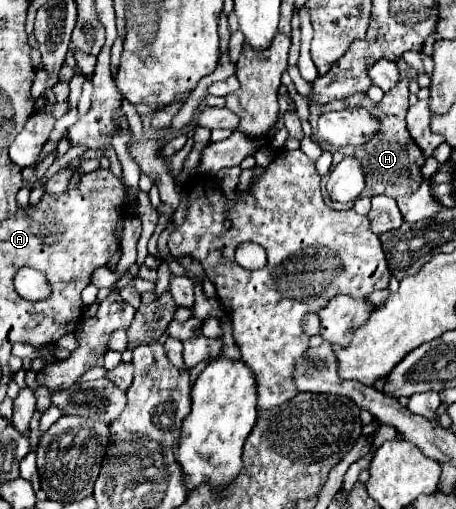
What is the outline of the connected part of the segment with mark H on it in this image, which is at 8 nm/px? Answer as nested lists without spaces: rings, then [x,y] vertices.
[[[399,58],[397,61],[399,65],[399,71],[401,71],[401,81],[395,89],[391,89],[389,93],[385,93],[385,99],[381,103],[373,103],[367,95],[361,95],[361,93],[355,93],[347,99],[335,99],[327,105],[311,105],[309,111],[311,111],[311,125],[315,129],[317,125],[317,117],[323,115],[325,111],[337,111],[337,109],[345,109],[345,107],[365,107],[369,113],[373,113],[375,117],[379,117],[381,121],[381,131],[379,131],[379,137],[375,137],[375,141],[367,143],[367,145],[361,145],[361,147],[355,147],[355,155],[361,157],[363,161],[363,169],[365,169],[365,181],[367,181],[367,187],[363,191],[365,197],[375,197],[375,195],[387,195],[387,197],[403,197],[403,195],[411,195],[419,189],[421,185],[421,167],[425,163],[425,157],[421,153],[421,149],[415,145],[415,141],[411,139],[411,135],[407,133],[405,129],[405,115],[407,115],[407,109],[409,109],[409,77],[407,77],[407,63],[405,59]]]

